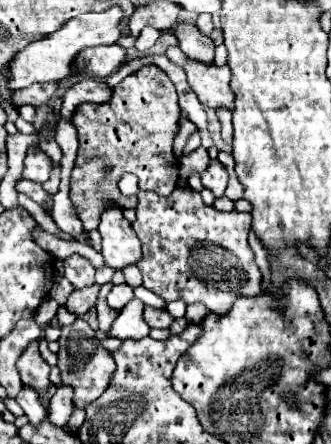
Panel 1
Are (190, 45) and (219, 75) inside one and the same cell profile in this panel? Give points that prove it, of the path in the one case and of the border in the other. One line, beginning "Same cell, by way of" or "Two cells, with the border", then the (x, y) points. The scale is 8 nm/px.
Two cells, with the border (177, 45), (193, 61), (205, 62), (207, 65), (212, 65), (213, 63)

